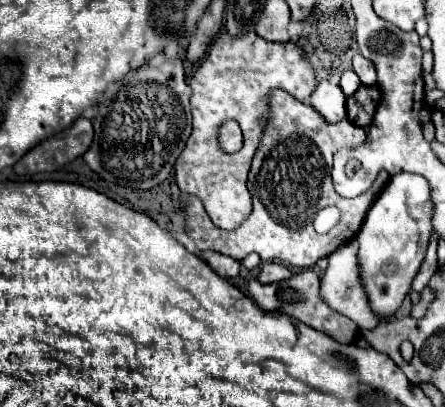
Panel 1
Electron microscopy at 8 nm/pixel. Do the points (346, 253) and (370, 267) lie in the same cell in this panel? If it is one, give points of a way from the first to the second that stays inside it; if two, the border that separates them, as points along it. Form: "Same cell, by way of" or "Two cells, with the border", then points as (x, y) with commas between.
Two cells, with the border (356, 237), (359, 245), (358, 259), (363, 286), (373, 312), (378, 314), (383, 320)

